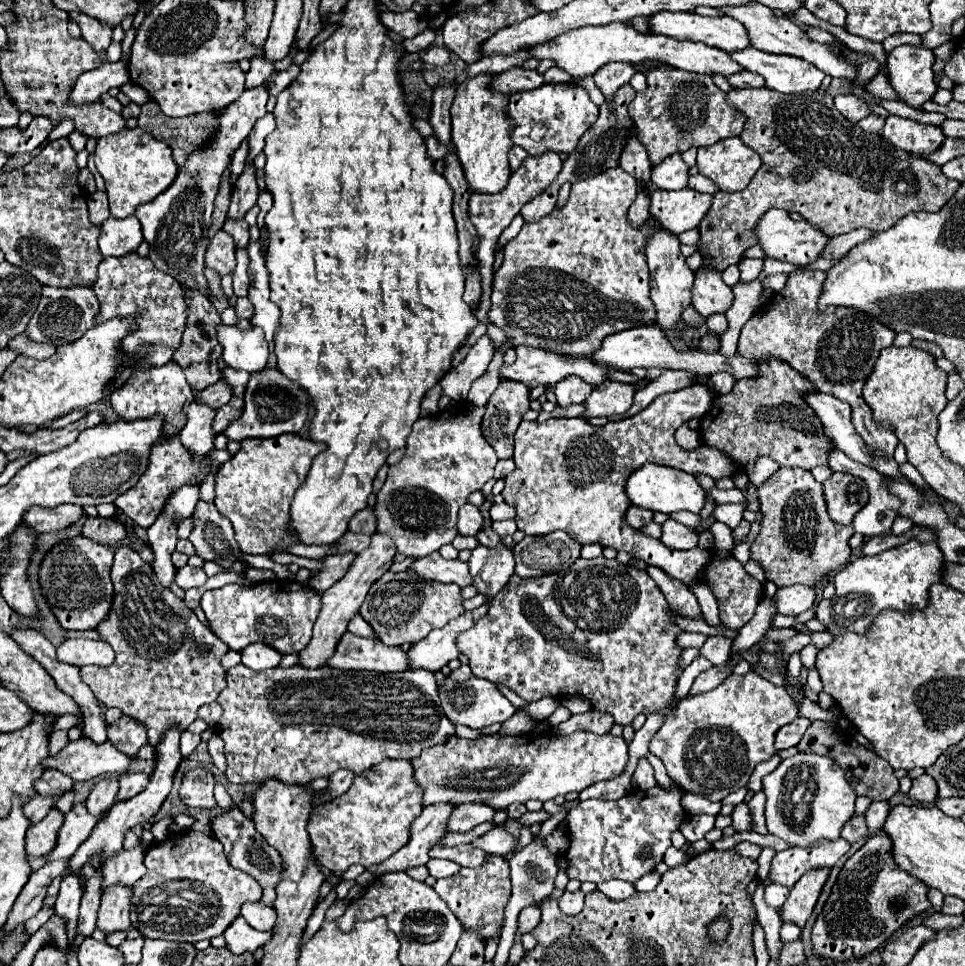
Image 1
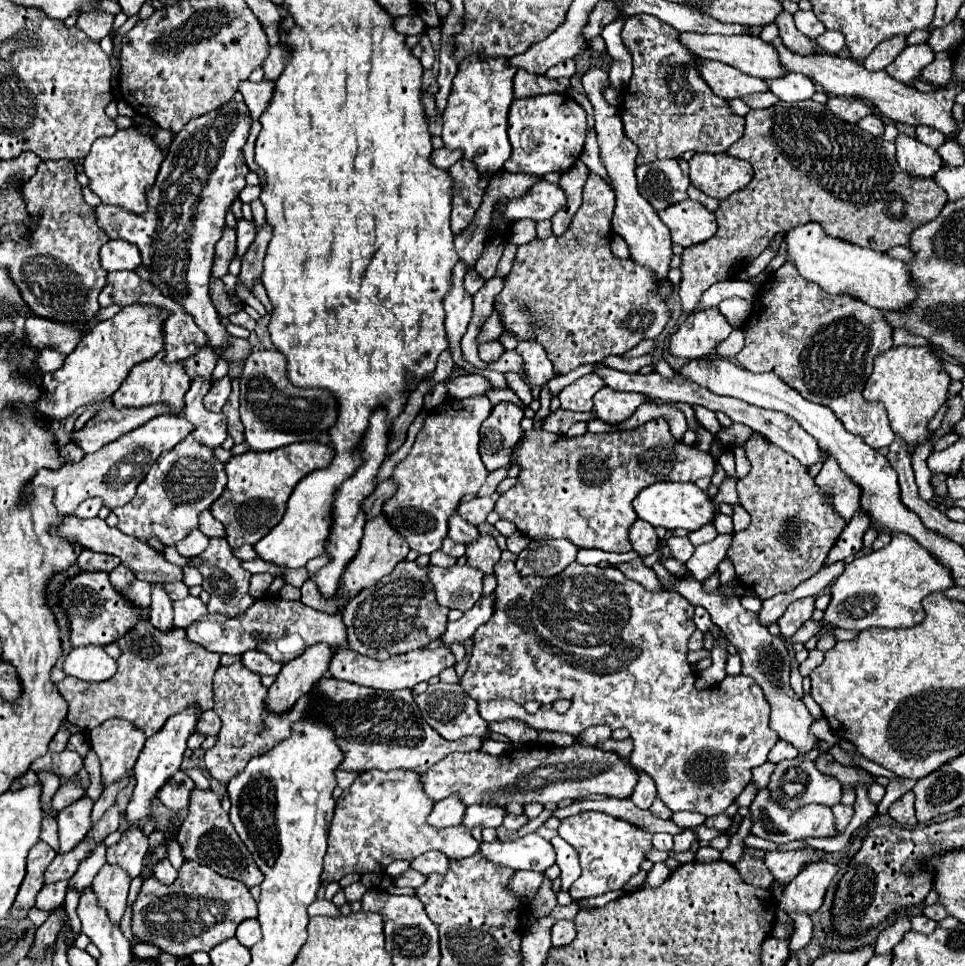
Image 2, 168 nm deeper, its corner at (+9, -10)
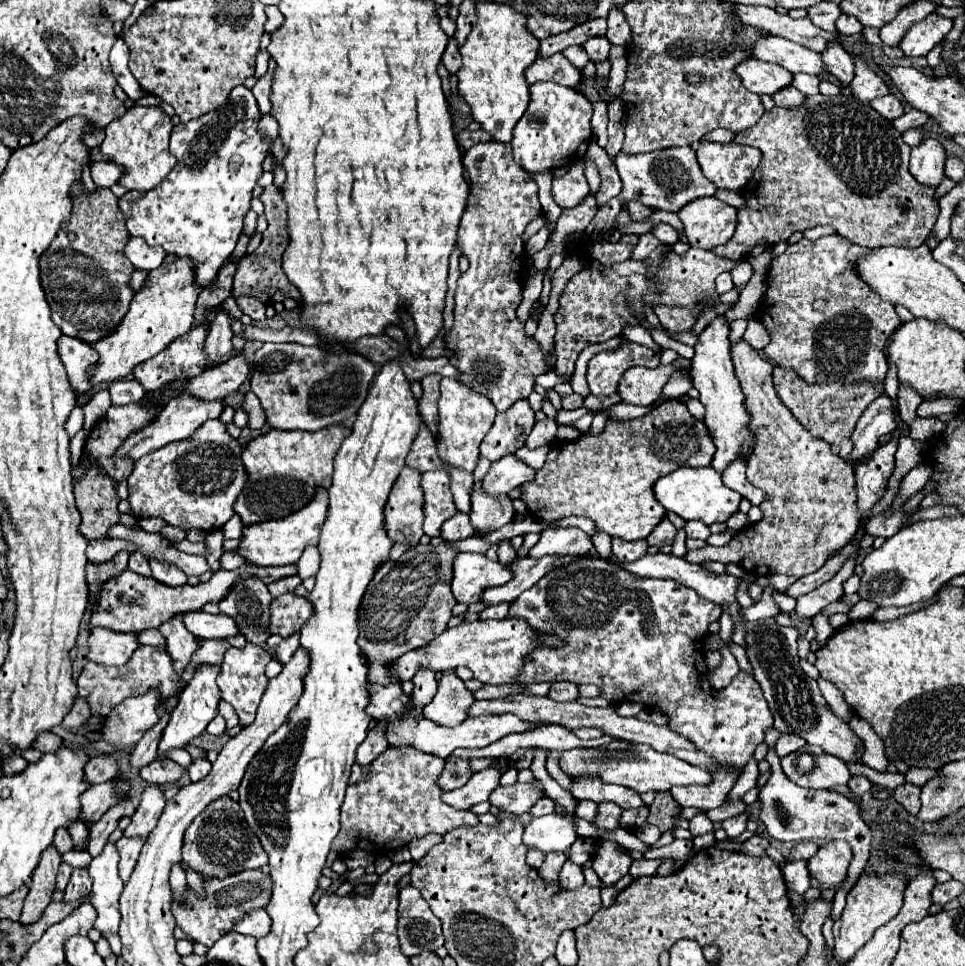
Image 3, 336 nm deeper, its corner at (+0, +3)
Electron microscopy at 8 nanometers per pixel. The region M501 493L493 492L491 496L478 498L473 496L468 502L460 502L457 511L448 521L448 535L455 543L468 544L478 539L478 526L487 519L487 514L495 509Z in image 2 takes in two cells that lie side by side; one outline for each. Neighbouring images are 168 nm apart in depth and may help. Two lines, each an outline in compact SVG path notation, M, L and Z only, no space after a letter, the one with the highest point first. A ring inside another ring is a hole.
M493 492L491 496L483 496L482 498L473 496L473 499L468 502L460 502L457 510L466 522L472 526L480 526L486 521L487 514L495 509L500 496L502 496L500 492Z
M455 511L448 521L448 535L455 543L468 544L472 540L478 539L480 534L478 526L472 526L460 513Z

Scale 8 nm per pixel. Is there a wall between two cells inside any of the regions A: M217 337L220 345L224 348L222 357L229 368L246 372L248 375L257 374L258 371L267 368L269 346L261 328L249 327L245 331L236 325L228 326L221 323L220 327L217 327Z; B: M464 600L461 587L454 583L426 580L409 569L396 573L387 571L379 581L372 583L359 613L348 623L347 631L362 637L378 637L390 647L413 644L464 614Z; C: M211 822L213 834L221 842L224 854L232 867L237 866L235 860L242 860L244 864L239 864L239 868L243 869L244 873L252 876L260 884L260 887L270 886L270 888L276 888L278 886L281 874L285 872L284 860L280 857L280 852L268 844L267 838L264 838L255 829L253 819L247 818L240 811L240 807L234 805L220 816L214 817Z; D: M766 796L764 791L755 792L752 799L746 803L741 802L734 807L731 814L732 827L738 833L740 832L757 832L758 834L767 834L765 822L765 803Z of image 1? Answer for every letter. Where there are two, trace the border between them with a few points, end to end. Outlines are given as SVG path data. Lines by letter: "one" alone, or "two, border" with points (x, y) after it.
A: one
B: two, border (359, 613), (369, 625), (376, 636)
C: one
D: two, border (748, 803), (747, 805), (753, 819), (753, 830)

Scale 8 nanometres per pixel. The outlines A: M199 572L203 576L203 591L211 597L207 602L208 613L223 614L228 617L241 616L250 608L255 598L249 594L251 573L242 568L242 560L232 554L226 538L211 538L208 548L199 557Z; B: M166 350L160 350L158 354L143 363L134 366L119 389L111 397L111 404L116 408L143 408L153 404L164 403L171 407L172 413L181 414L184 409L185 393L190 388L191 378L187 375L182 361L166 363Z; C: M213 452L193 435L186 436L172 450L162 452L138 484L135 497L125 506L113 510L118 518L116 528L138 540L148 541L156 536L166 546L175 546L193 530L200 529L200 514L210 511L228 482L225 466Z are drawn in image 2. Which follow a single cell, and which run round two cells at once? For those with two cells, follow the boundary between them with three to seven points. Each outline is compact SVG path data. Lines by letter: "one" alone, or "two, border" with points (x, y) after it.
A: one
B: one
C: one

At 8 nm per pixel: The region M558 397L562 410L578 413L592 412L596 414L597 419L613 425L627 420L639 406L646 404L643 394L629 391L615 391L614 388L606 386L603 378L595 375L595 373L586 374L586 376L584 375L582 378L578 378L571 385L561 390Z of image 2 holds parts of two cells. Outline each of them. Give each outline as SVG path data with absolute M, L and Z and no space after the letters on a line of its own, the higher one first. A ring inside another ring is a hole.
M586 374L559 392L560 408L578 413L592 412L595 393L604 387L599 375Z
M605 385L595 393L592 413L596 414L597 419L607 424L617 425L630 418L642 404L646 404L643 394L615 391L614 388Z

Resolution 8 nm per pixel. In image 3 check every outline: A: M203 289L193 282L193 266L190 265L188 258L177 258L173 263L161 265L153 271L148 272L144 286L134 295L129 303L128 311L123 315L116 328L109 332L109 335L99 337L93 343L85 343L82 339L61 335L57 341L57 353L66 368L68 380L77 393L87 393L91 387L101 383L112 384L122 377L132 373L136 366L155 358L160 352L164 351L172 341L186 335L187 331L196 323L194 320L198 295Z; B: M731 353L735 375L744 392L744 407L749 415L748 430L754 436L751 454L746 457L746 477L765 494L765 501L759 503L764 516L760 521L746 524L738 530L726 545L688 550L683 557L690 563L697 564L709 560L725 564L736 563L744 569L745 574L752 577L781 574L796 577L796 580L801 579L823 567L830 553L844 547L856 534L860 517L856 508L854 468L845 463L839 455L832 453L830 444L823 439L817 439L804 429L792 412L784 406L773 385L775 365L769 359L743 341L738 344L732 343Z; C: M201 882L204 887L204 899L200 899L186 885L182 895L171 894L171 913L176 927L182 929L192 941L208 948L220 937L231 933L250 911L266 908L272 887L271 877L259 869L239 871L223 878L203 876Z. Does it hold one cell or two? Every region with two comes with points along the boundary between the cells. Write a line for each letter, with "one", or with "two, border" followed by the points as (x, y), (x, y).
A: two, border (90, 344), (98, 355), (96, 361), (86, 371), (87, 382), (91, 386)
B: one
C: one

